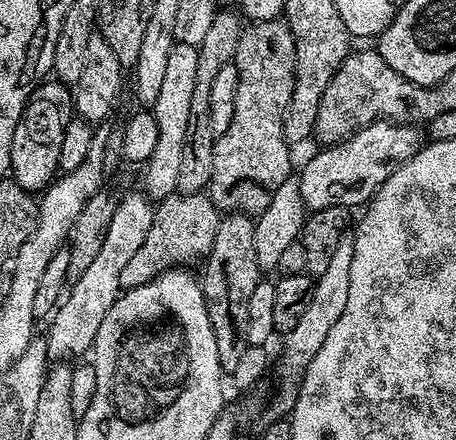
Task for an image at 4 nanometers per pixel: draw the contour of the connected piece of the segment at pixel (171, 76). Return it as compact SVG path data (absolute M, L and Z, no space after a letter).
M174 44L163 84L159 90L159 99L151 106L151 112L158 124L158 139L149 160L144 162L144 192L154 202L163 200L170 193L177 192L179 167L183 163L183 139L187 136L187 119L191 116L191 94L195 91L195 70L199 67L197 46Z

